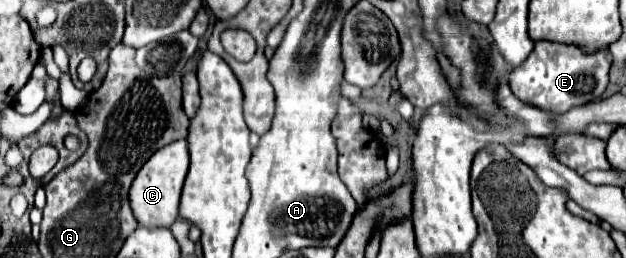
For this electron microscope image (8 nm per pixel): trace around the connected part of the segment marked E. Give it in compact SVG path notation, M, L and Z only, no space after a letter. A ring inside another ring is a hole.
M535 41L535 49L519 69L509 73L509 87L521 101L539 105L541 109L555 109L565 113L573 107L599 101L609 85L609 51L601 49L585 53L577 45L563 45L555 41Z

